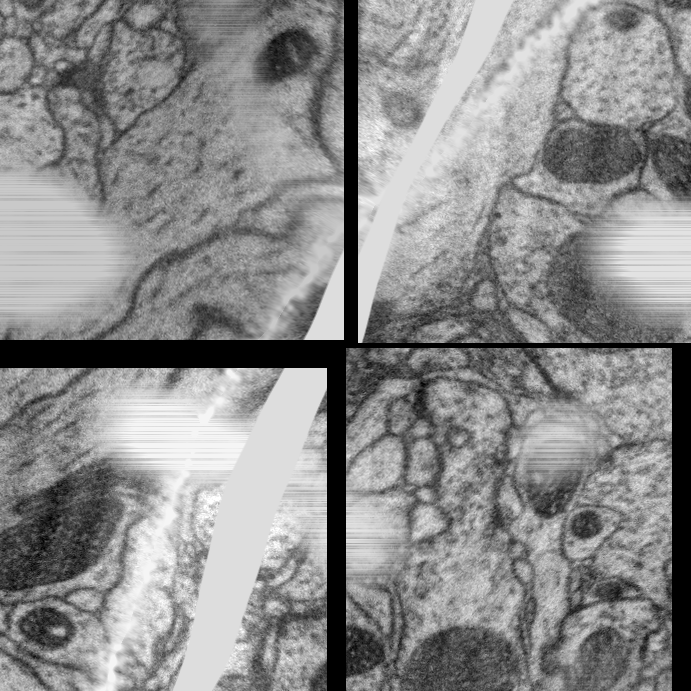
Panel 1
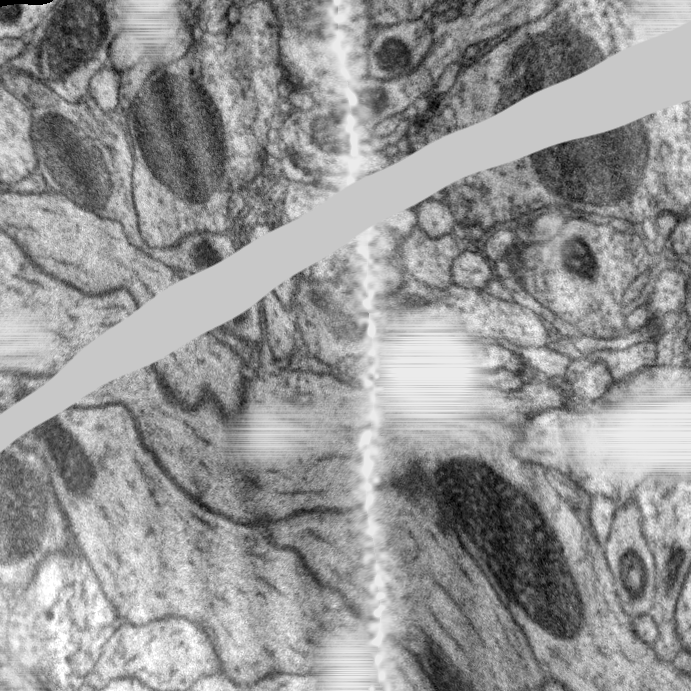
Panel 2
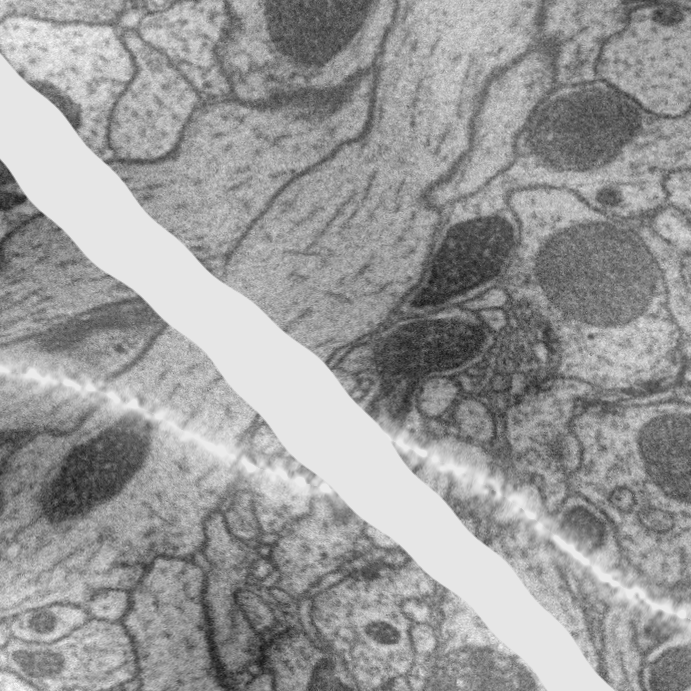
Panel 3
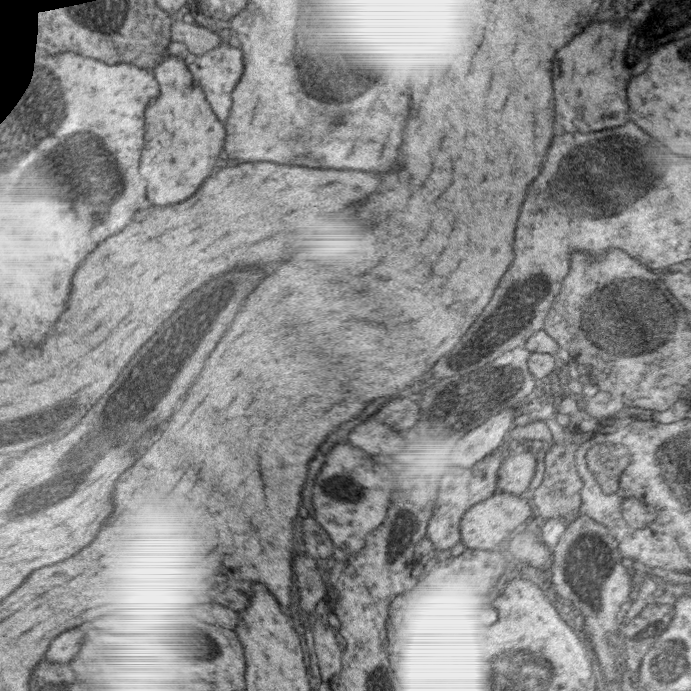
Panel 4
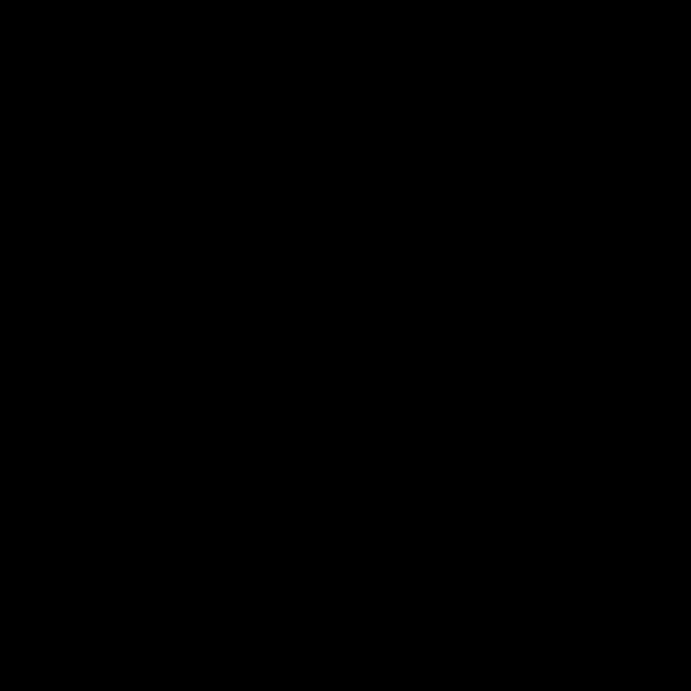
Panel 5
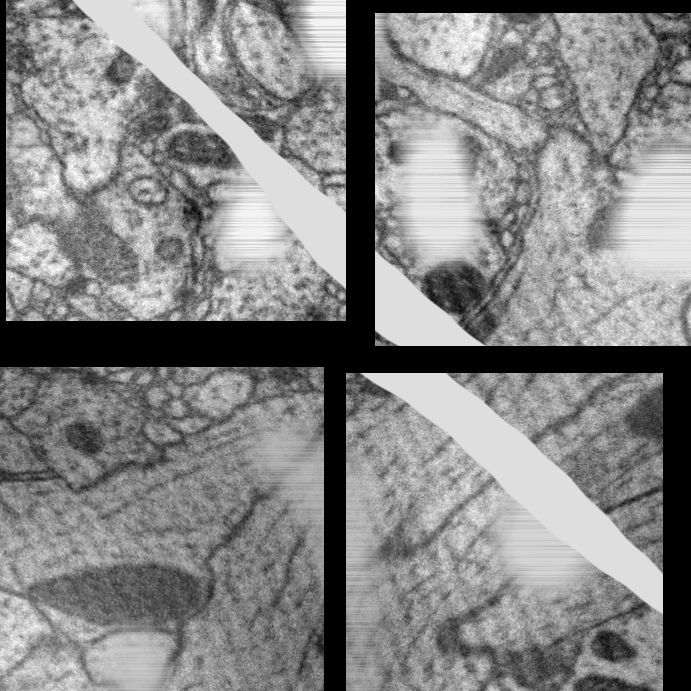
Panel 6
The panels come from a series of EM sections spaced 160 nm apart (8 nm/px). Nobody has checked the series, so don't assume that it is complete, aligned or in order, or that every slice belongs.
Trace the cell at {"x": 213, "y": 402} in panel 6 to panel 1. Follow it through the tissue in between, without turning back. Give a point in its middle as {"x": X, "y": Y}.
{"x": 378, "y": 469}

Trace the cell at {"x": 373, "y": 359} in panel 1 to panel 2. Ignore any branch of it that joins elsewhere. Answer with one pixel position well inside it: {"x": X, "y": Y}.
{"x": 280, "y": 329}

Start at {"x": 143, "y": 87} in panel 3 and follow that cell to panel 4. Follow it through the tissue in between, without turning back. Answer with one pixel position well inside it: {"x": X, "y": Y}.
{"x": 185, "y": 146}

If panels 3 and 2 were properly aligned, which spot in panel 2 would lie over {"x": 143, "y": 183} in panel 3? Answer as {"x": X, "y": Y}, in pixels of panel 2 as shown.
{"x": 219, "y": 641}

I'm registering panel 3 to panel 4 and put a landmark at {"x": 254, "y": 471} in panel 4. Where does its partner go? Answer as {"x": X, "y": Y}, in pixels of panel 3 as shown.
{"x": 195, "y": 468}

